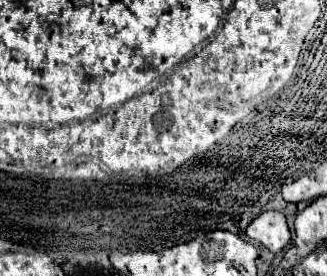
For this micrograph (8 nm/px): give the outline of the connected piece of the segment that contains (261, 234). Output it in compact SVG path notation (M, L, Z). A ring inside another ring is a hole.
M265 211L265 213L257 215L247 225L245 233L249 239L259 241L273 253L283 251L285 245L289 245L289 241L291 241L291 231L287 227L285 215L279 211Z

